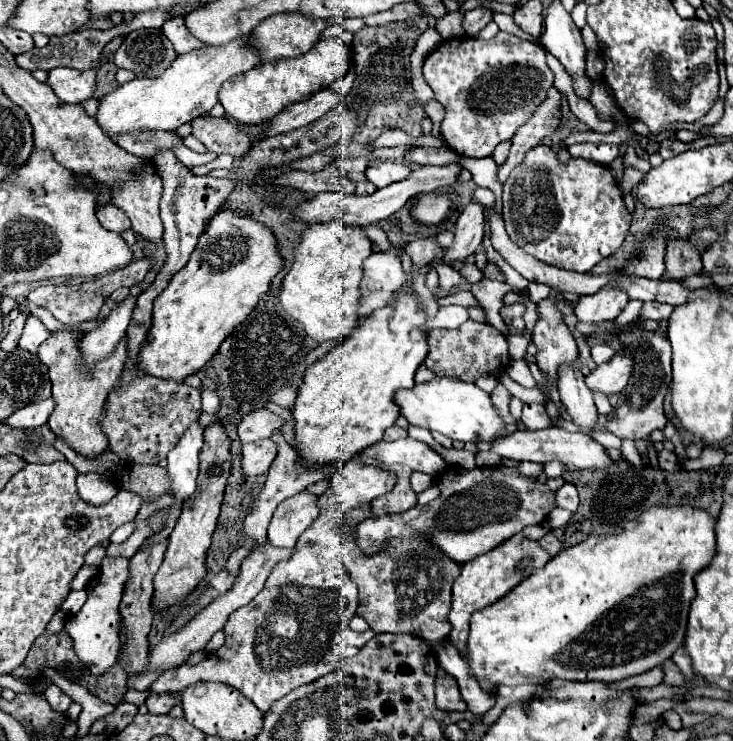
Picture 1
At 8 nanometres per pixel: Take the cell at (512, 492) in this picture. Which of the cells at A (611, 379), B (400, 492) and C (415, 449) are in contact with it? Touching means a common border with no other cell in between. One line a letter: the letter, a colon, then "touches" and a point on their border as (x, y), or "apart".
A: apart
B: touches (407, 509)
C: touches (442, 472)

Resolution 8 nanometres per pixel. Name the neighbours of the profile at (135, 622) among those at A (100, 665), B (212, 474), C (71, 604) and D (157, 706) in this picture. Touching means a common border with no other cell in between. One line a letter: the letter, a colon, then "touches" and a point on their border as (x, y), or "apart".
A: touches (123, 590)
B: touches (155, 574)
C: apart
D: apart

